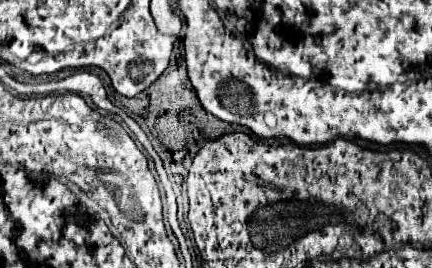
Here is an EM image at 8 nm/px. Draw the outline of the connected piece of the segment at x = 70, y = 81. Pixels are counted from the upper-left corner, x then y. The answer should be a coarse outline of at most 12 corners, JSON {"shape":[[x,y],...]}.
{"shape":[[92,73],[66,79],[66,91],[88,95],[108,113],[120,113]]}

